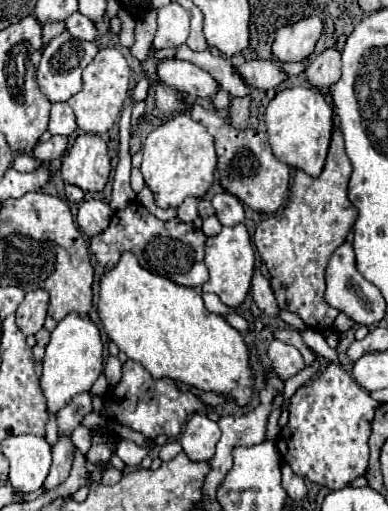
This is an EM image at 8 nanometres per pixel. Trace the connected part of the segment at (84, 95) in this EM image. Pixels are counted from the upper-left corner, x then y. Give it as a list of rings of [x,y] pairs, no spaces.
[[[107,47],[95,55],[93,63],[89,63],[83,71],[83,89],[69,99],[69,105],[75,111],[77,125],[81,131],[107,133],[117,123],[123,101],[129,97],[129,79],[131,79],[131,69],[119,49]]]

